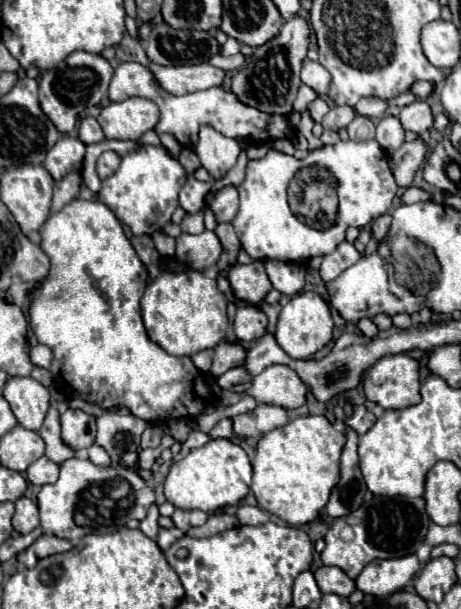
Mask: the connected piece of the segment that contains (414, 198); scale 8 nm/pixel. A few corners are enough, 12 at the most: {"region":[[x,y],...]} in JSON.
{"region":[[407,187],[401,203],[429,201],[430,193],[419,187]]}

